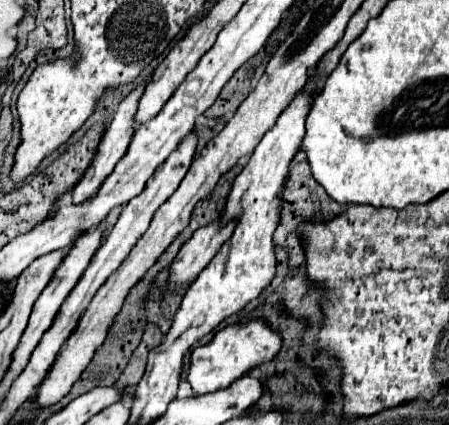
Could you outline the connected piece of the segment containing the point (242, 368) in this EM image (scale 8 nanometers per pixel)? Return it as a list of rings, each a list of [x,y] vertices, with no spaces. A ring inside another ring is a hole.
[[[256,317],[240,325],[228,325],[220,329],[210,343],[192,351],[188,383],[192,385],[194,395],[210,393],[214,389],[226,389],[232,381],[244,377],[250,369],[254,369],[254,365],[262,365],[264,361],[270,361],[270,357],[276,357],[280,349],[282,335],[280,331],[272,329],[264,317]]]

